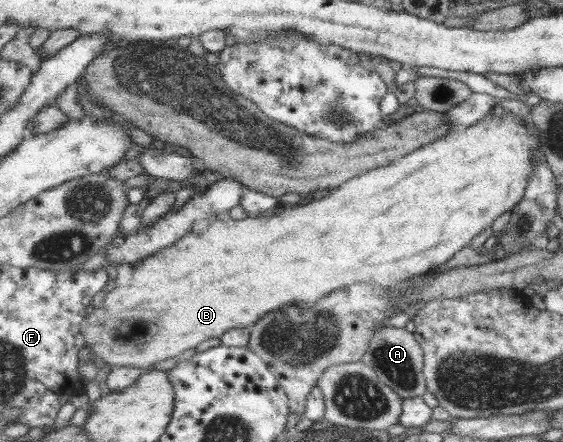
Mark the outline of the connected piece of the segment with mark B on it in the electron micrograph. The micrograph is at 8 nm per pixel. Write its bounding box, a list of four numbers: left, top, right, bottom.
[81,113,539,369]

